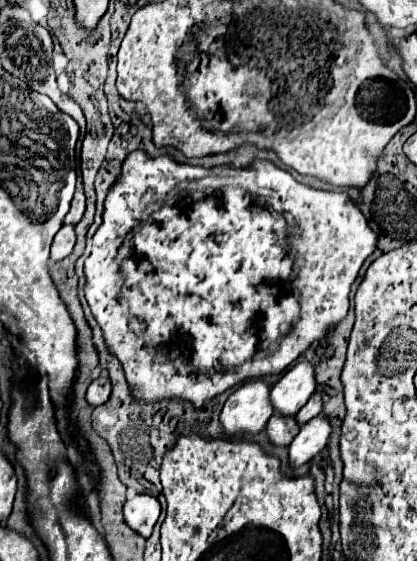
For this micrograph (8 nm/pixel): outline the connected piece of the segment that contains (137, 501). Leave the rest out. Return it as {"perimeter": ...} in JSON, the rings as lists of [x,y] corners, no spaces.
{"perimeter":[[[134,495],[124,503],[126,525],[142,537],[150,537],[160,517],[160,503],[152,495]]]}

